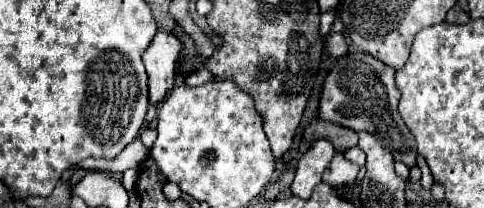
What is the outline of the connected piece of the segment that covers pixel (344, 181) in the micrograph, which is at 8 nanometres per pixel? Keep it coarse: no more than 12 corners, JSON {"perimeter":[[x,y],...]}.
{"perimeter":[[335,153],[323,173],[333,187],[355,183],[359,167]]}

